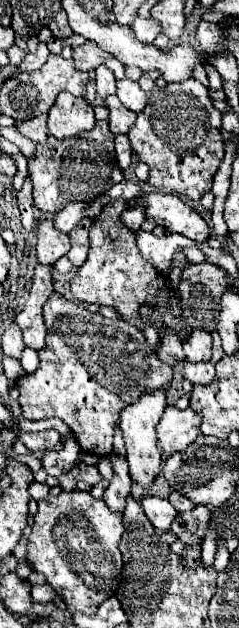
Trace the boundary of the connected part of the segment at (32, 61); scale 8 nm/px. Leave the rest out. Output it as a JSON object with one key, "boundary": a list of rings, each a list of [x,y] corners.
{"boundary":[[[41,42],[39,44],[39,50],[35,52],[35,54],[27,54],[27,58],[23,60],[23,64],[19,66],[19,70],[35,70],[35,68],[39,68],[47,58],[49,58],[49,48],[47,48],[47,44],[45,42]]]}

